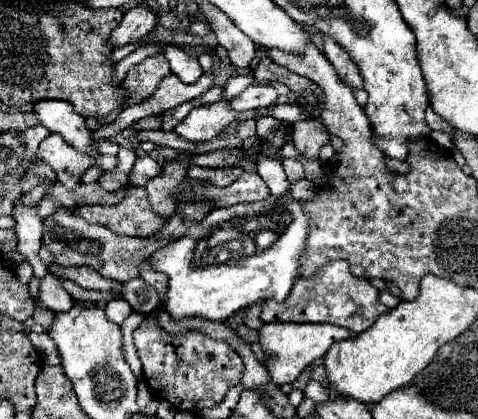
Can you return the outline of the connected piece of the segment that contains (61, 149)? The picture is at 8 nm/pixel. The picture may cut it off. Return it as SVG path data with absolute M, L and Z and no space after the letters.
M51 133L49 137L45 137L41 141L39 159L43 159L45 163L49 163L53 167L53 171L57 173L57 181L63 183L67 189L75 189L81 183L81 175L91 165L101 165L107 171L117 167L117 157L113 157L113 159L109 157L109 161L105 161L107 157L93 159L87 153L75 151L57 133Z

